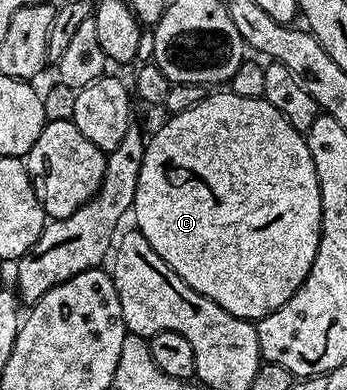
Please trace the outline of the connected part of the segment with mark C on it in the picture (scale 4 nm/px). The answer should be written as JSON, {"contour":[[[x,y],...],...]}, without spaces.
{"contour":[[[222,89],[219,95],[207,94],[200,105],[192,105],[192,109],[184,109],[184,113],[170,115],[167,123],[153,136],[149,136],[144,165],[140,165],[140,181],[136,185],[136,197],[132,208],[133,226],[164,257],[164,261],[182,278],[196,293],[216,301],[220,309],[228,309],[241,319],[257,321],[270,315],[300,289],[302,282],[308,277],[308,269],[312,269],[312,261],[316,257],[316,249],[320,241],[320,185],[316,181],[316,165],[312,161],[312,153],[308,153],[308,145],[303,132],[296,130],[267,99],[252,97],[236,97],[230,90]]]}

